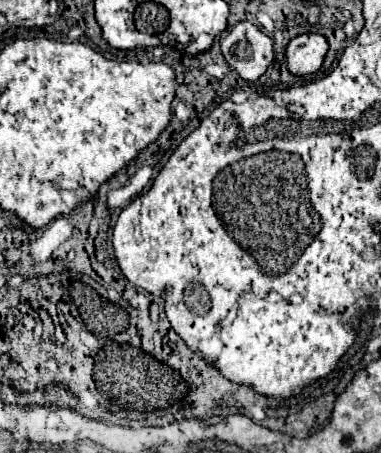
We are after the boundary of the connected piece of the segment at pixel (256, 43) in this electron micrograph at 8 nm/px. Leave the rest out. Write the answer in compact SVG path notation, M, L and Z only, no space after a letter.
M238 22L232 26L220 38L220 48L226 62L240 78L250 82L258 80L274 60L272 38L252 22Z

